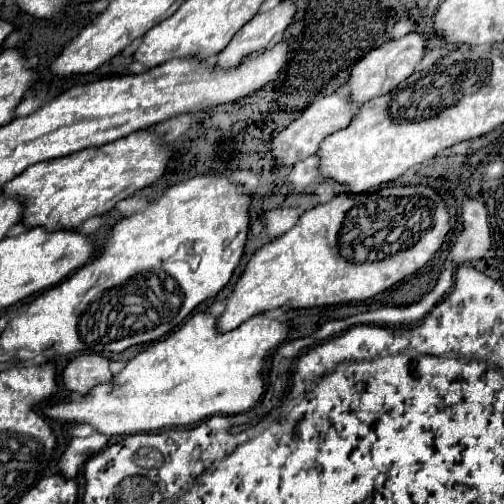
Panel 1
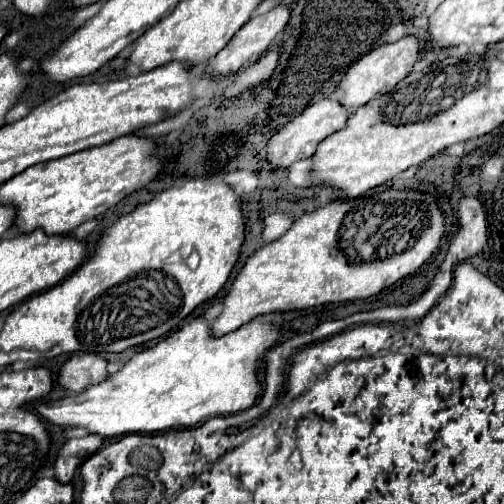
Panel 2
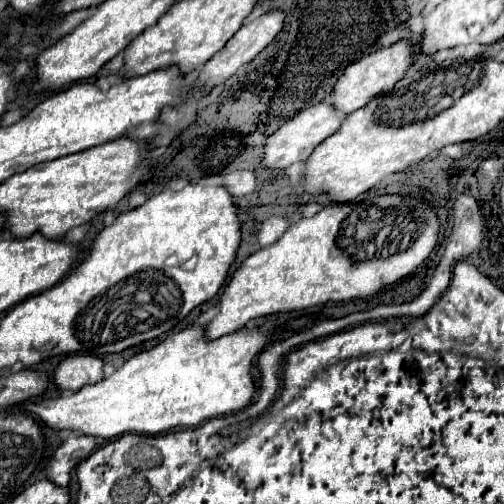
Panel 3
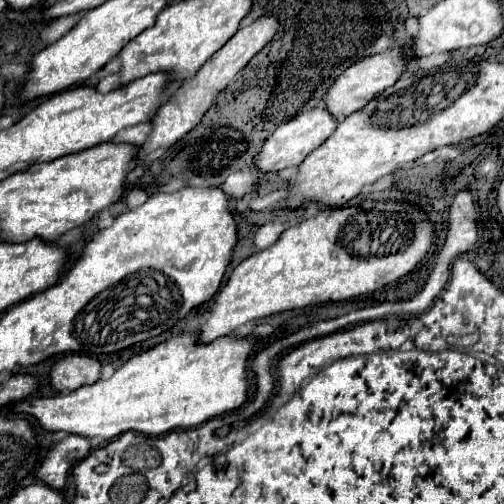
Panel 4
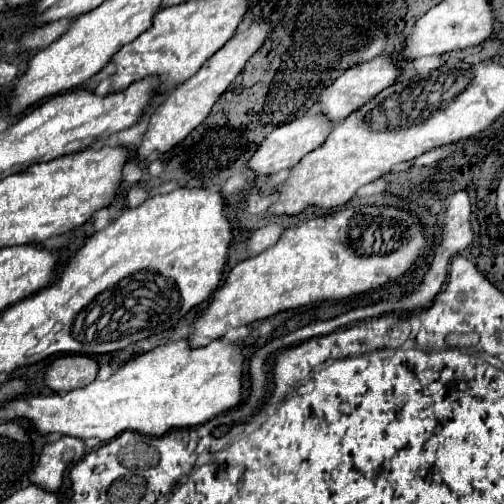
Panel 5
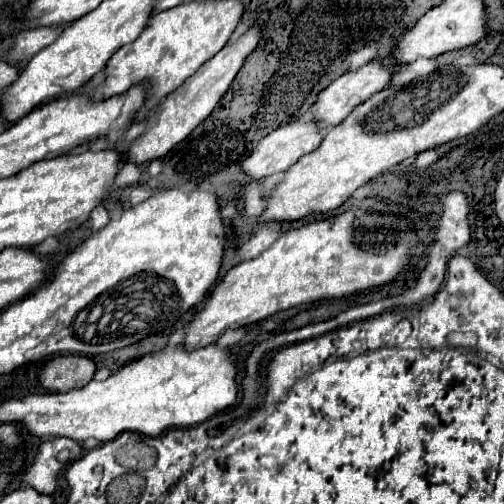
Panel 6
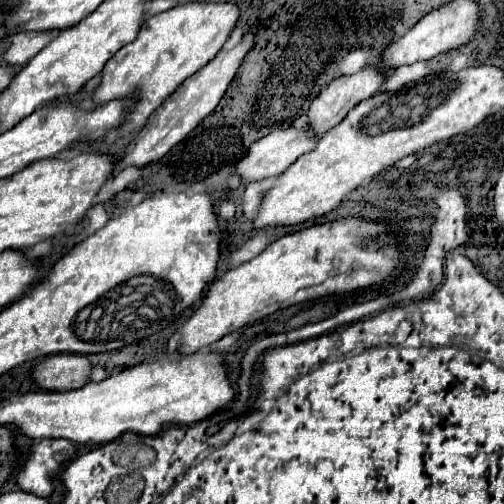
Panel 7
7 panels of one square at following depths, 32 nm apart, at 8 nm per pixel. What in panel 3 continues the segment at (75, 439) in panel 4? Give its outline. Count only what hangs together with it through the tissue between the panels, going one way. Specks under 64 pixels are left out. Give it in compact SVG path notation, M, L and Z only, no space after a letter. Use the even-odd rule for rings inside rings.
M70 436L54 450L50 460L44 464L42 472L46 472L46 478L52 480L52 484L68 486L74 466L80 464L84 458L88 458L90 452L94 452L94 450L96 450L94 438Z

